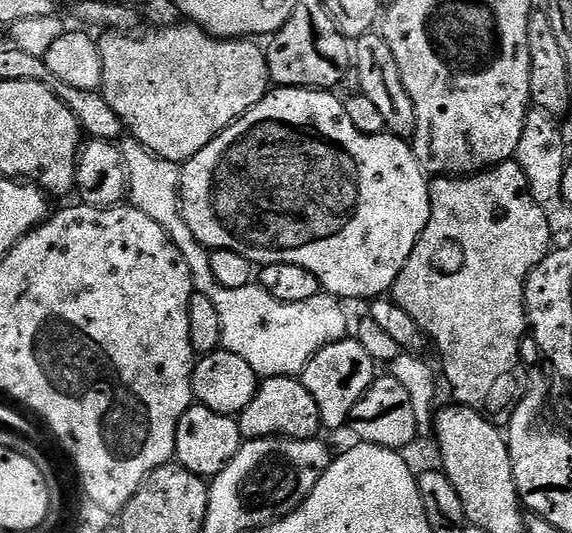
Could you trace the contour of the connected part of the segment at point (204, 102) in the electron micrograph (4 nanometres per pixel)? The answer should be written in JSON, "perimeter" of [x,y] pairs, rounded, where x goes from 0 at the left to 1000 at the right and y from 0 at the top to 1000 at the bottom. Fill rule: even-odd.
{"perimeter":[[[316,43],[297,45],[292,53],[262,53],[240,64],[192,56],[170,69],[178,126],[175,174],[185,195],[213,225],[219,246],[227,248],[226,253],[250,278],[313,311],[350,289],[364,266],[441,208],[476,165],[465,92],[456,81],[437,71],[383,75],[344,45]]]}

